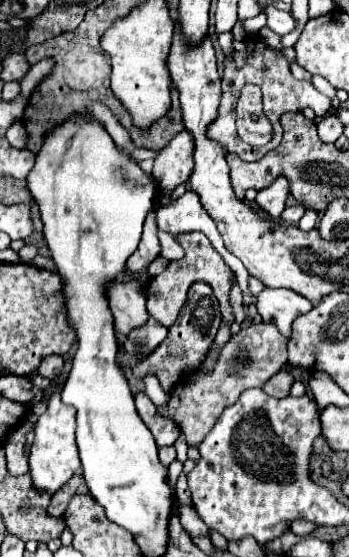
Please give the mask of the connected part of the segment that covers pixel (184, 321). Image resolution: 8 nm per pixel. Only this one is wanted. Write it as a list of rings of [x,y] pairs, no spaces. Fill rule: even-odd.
[[[205,282],[193,284],[189,288],[187,302],[185,302],[177,322],[169,328],[167,338],[147,358],[143,358],[141,362],[137,362],[133,366],[133,374],[143,378],[147,372],[155,372],[161,380],[163,390],[169,392],[175,382],[179,382],[185,374],[189,374],[203,362],[203,356],[207,354],[211,342],[215,340],[219,324],[221,324],[221,310],[217,306],[217,298],[215,298],[211,286]]]

